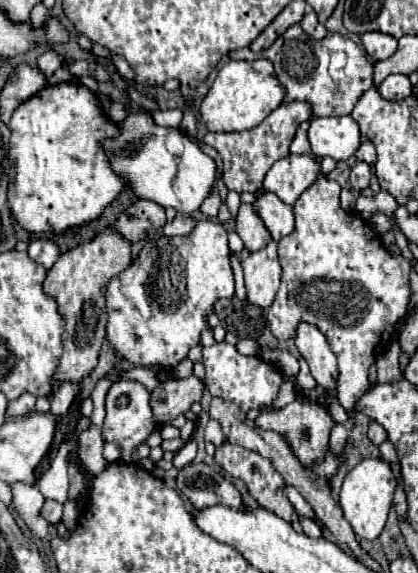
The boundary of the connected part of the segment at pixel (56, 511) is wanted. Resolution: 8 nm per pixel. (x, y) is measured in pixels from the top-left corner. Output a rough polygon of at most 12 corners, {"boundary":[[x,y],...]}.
{"boundary":[[47,500],[41,514],[55,524],[63,516],[63,504]]}

